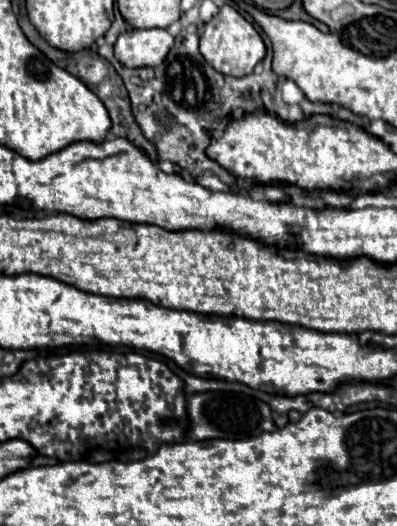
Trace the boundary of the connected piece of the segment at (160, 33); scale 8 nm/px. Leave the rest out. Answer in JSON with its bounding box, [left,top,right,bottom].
[114,29,174,67]

